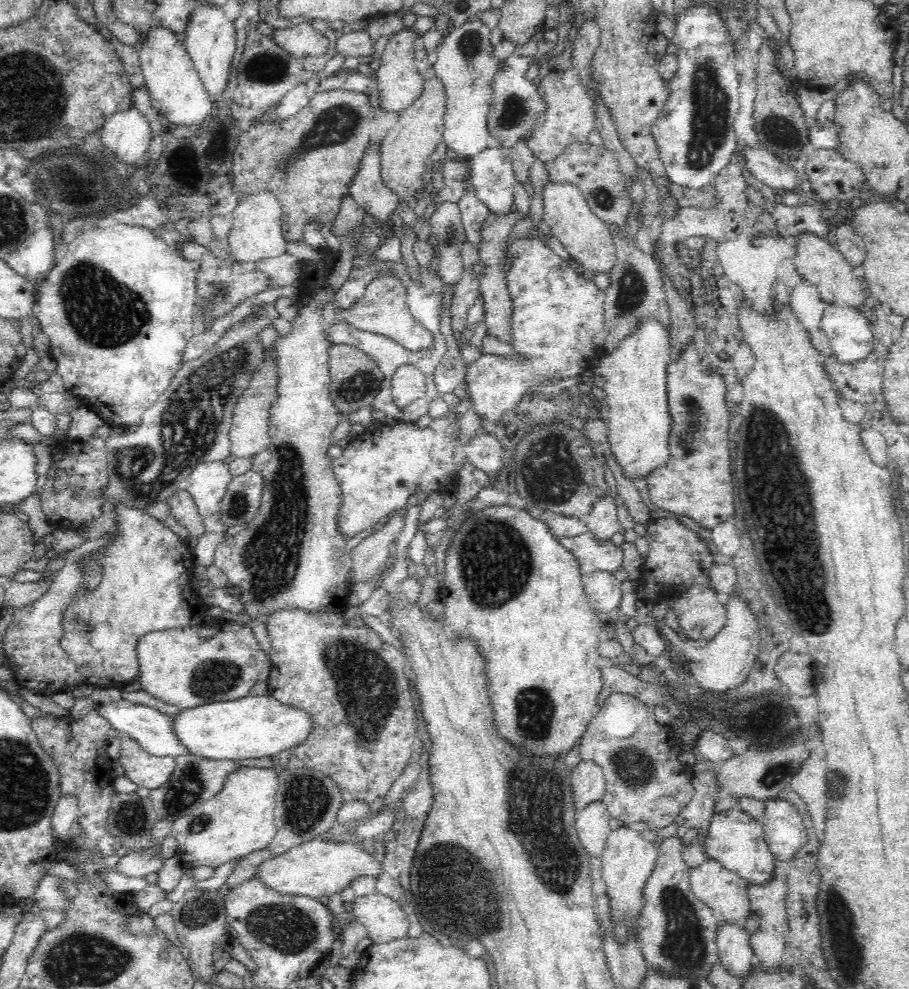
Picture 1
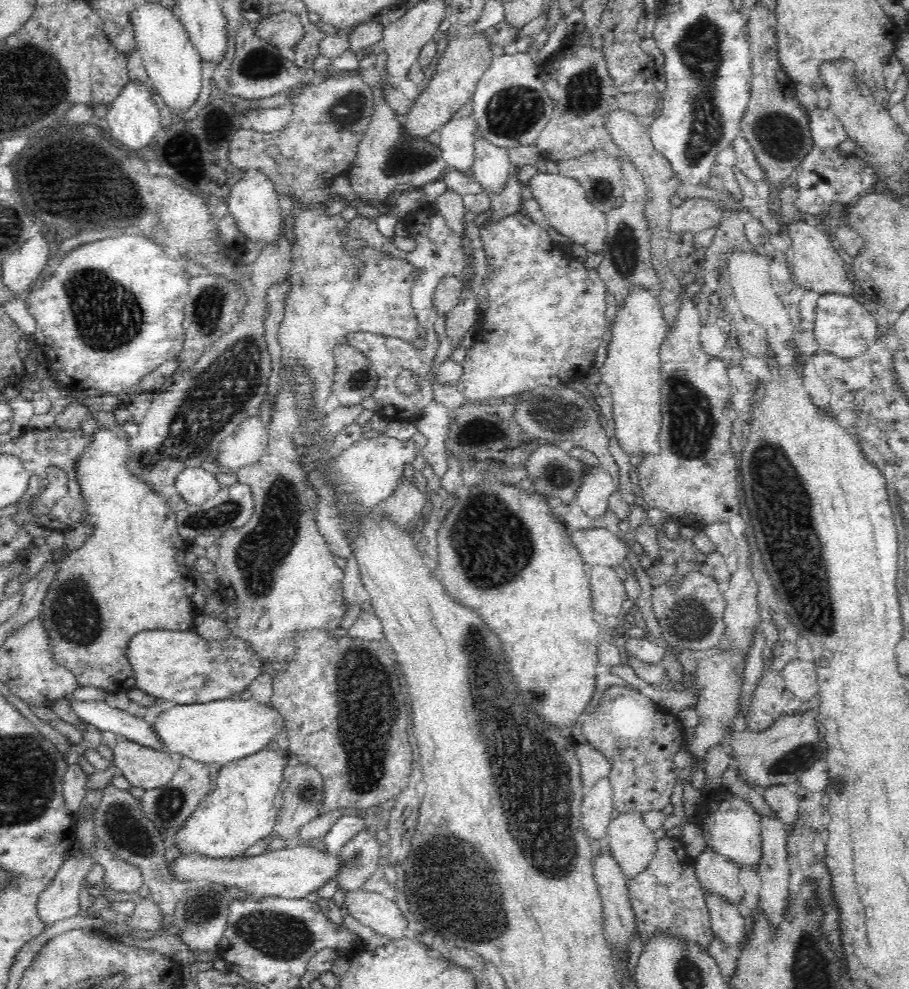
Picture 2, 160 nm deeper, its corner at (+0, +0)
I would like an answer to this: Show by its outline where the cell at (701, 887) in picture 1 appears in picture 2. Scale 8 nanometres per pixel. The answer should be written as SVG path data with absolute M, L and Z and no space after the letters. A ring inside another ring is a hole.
M706 848L694 861L695 877L707 894L719 896L732 906L738 906L745 895L739 880L740 868L725 856Z

